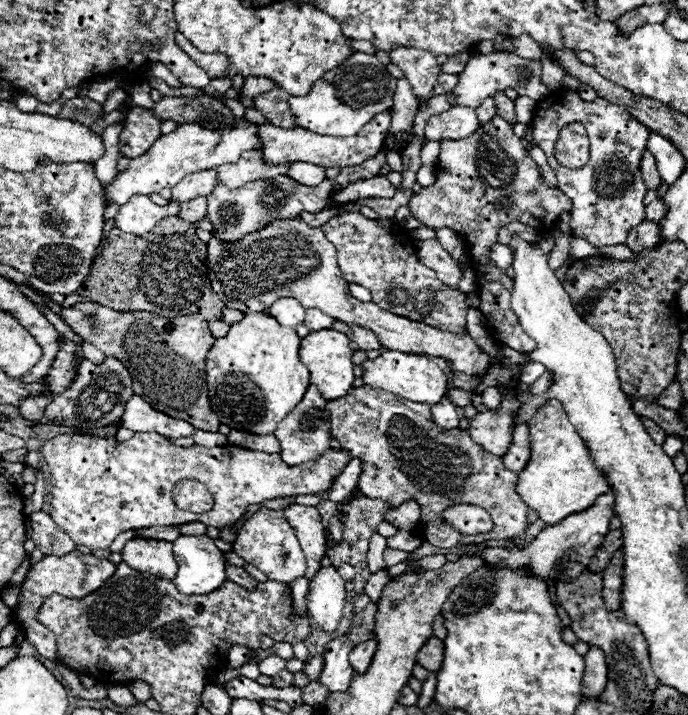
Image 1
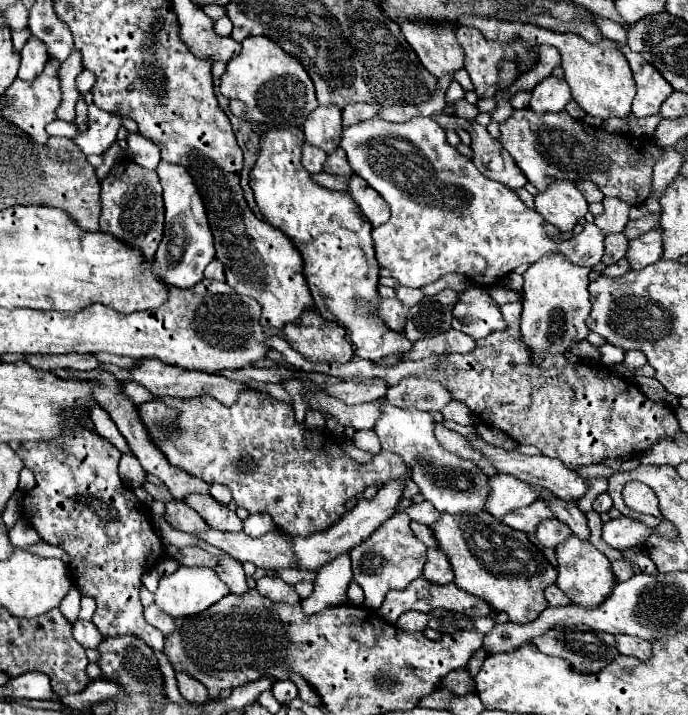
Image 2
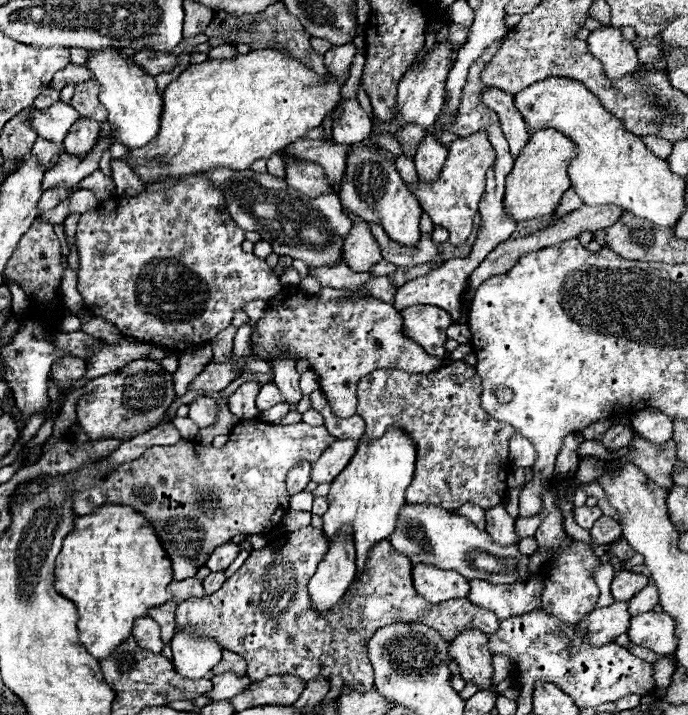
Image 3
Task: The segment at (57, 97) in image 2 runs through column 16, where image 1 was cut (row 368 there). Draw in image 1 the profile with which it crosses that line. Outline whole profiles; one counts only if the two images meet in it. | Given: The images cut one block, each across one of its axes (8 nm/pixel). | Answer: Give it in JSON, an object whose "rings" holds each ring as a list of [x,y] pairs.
{"rings":[[[106,356],[102,364],[92,364],[84,360],[62,396],[56,396],[44,410],[42,424],[58,426],[64,420],[66,426],[82,428],[100,428],[110,422],[116,422],[124,414],[124,404],[132,396],[132,376],[128,368],[118,362],[114,356]]]}

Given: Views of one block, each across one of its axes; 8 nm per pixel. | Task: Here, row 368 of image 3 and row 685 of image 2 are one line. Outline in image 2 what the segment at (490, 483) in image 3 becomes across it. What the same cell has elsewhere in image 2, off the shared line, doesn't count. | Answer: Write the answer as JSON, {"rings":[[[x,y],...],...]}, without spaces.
{"rings":[[[462,666],[458,670],[452,670],[446,674],[446,678],[440,680],[440,688],[442,690],[448,690],[450,694],[454,696],[460,696],[460,694],[470,694],[476,690],[476,682],[474,678],[470,676],[468,668]]]}

